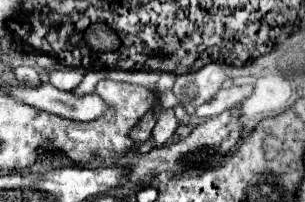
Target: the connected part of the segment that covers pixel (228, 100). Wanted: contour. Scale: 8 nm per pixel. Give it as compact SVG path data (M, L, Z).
M232 86L228 90L220 90L210 102L202 104L200 108L196 108L196 116L198 118L214 118L220 116L222 112L234 108L236 104L240 104L240 86Z

